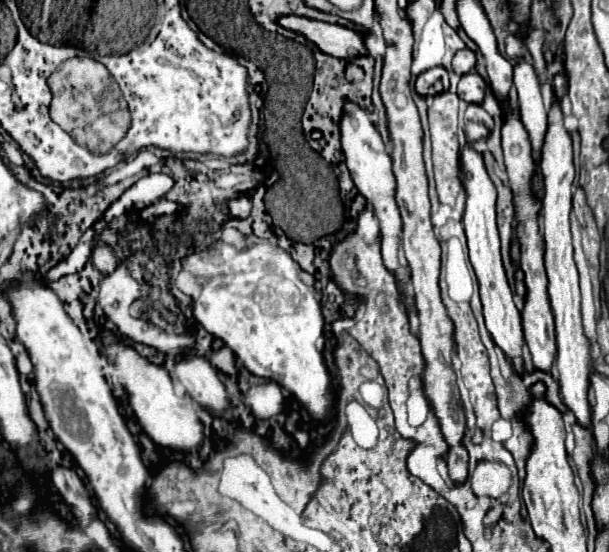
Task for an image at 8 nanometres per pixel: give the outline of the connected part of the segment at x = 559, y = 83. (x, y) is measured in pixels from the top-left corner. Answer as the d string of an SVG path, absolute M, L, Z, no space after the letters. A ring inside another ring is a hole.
M558 73L558 75L552 77L552 89L554 89L554 97L558 101L566 95L566 91L568 91L568 77L566 77L566 73Z

